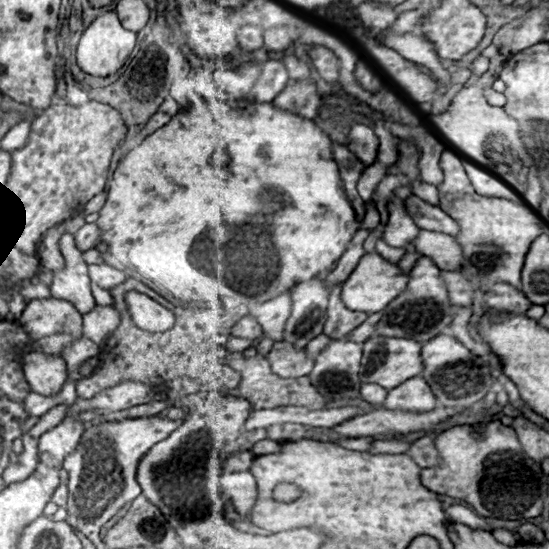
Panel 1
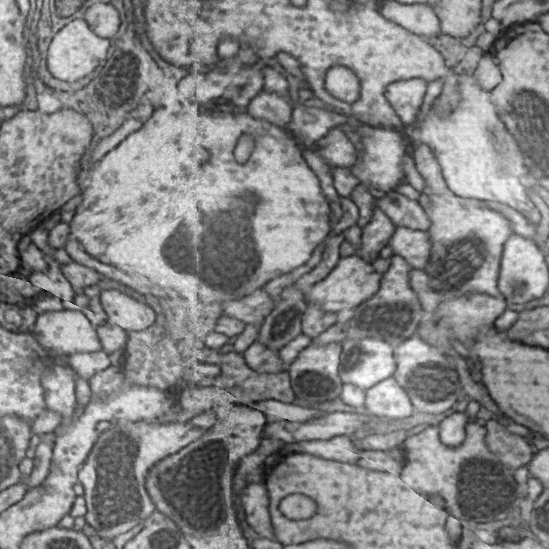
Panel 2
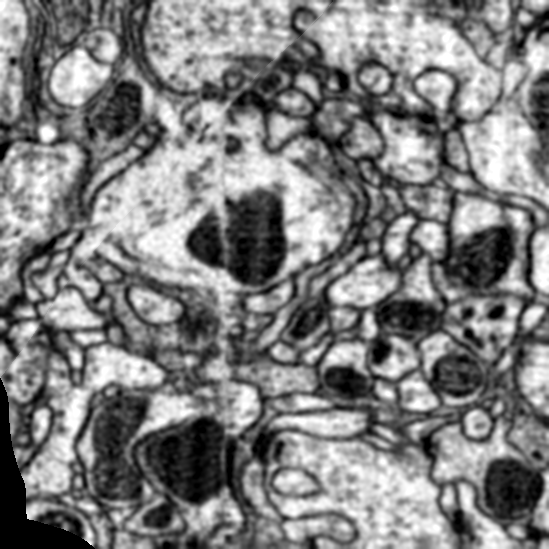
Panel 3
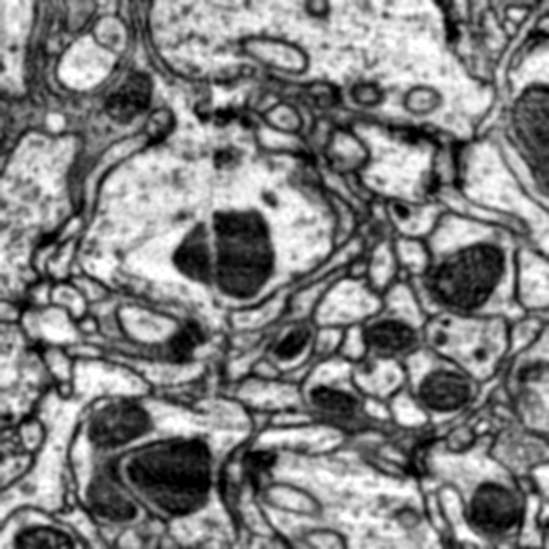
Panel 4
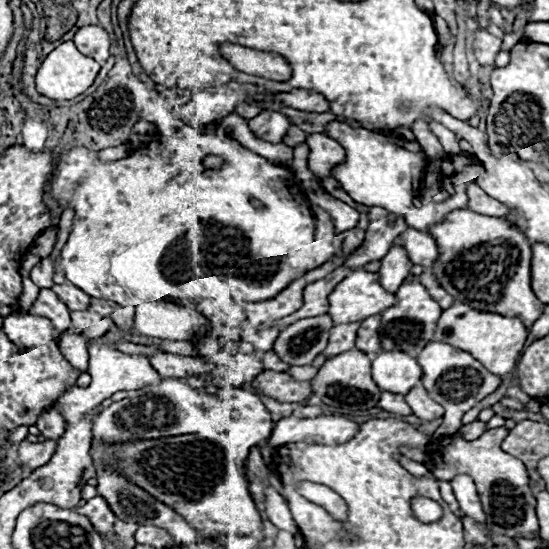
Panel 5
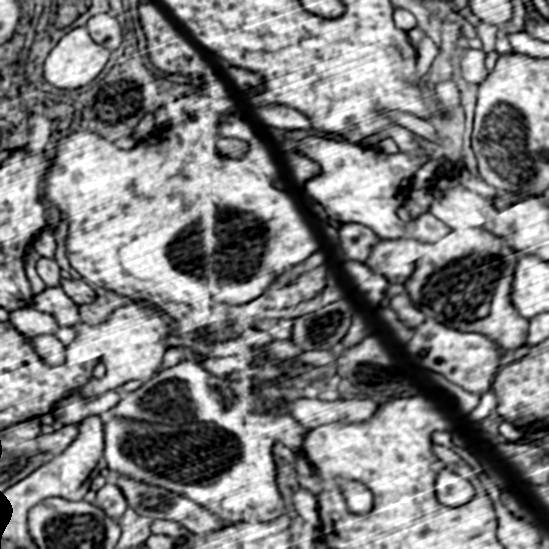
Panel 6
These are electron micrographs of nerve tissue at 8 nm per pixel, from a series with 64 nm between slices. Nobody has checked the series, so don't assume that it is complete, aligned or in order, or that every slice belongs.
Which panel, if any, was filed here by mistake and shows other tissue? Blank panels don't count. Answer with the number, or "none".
none

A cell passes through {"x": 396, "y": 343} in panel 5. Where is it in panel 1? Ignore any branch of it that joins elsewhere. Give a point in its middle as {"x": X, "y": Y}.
{"x": 422, "y": 312}

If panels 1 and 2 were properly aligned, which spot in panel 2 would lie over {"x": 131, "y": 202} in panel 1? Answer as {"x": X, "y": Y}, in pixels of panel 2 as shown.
{"x": 108, "y": 201}

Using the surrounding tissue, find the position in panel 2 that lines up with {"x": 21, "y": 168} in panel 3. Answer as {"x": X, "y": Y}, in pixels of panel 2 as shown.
{"x": 17, "y": 143}

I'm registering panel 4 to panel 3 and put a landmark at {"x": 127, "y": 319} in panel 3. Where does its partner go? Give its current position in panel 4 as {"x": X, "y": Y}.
{"x": 115, "y": 335}

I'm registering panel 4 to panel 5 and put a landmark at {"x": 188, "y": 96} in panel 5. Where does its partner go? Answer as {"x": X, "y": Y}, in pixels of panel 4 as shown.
{"x": 204, "y": 89}

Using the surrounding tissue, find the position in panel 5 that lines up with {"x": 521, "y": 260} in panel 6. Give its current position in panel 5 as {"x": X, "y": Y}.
{"x": 531, "y": 251}

